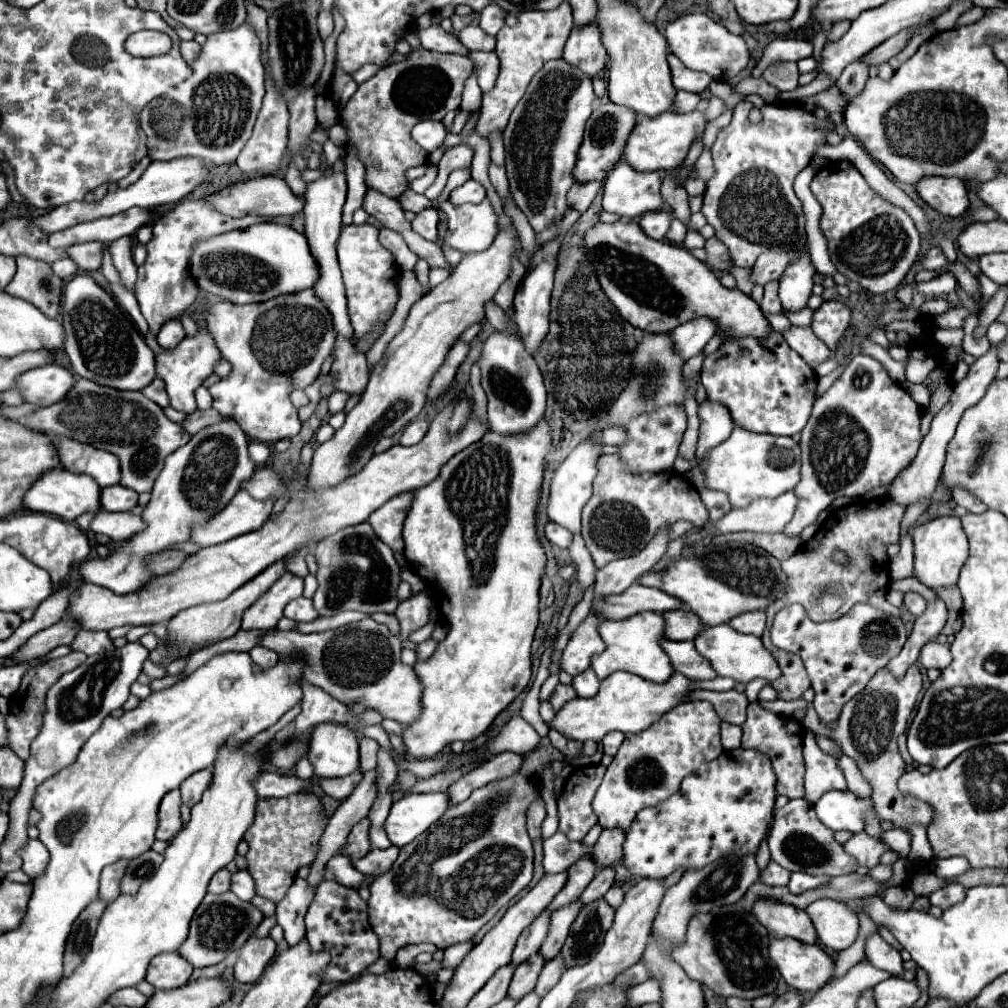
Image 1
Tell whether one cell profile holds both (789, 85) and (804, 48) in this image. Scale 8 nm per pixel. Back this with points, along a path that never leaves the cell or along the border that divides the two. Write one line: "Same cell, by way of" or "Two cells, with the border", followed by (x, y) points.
Two cells, with the border (762, 77), (763, 73), (771, 65), (773, 65), (773, 63), (778, 63), (781, 61), (797, 62)

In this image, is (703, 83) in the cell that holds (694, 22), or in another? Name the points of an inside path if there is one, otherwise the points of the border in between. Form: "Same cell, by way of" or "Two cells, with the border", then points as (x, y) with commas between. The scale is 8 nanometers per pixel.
Two cells, with the border (669, 51), (673, 52), (683, 62), (685, 67), (695, 71), (704, 71), (706, 74), (711, 75), (712, 80)

